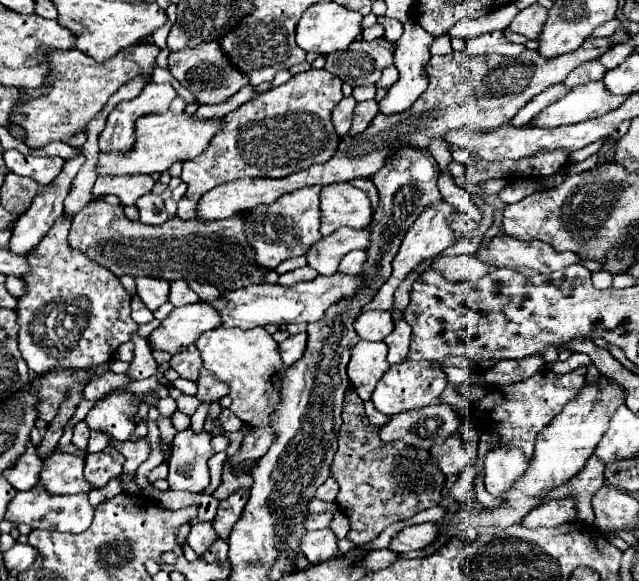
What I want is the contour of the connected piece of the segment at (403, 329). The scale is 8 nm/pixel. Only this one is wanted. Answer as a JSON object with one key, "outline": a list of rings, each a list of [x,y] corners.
{"outline":[[[404,318],[394,322],[394,332],[384,338],[384,342],[388,344],[390,364],[400,364],[406,360],[406,348],[410,346],[410,334],[412,334],[412,328],[406,324]]]}

